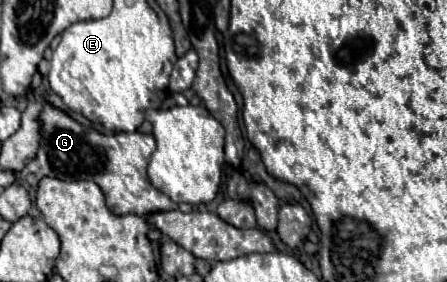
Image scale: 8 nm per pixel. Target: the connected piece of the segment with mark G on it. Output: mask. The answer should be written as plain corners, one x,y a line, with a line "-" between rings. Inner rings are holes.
44,103
40,115
40,147
36,157
20,171
20,181
26,185
28,193
34,197
38,181
42,177
56,177
70,181
74,179
88,179
96,181
106,197
106,205
114,215
148,215
152,211
170,211
178,209
178,205
166,197
162,191
150,185
146,177
146,167
151,152
154,152
156,141
152,134
139,131
132,133
118,132
104,135
95,129
84,129
76,123
68,113
62,109

